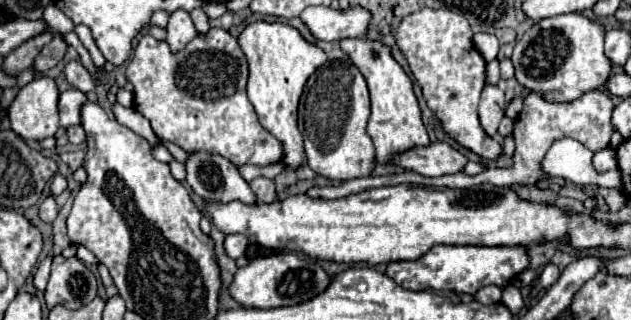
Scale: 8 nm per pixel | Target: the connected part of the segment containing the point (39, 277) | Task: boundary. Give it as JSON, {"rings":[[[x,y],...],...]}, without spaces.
{"rings":[[[47,257],[47,259],[43,259],[43,261],[39,263],[39,267],[37,267],[37,271],[35,271],[33,283],[35,283],[35,287],[37,287],[39,291],[45,291],[45,285],[47,285],[47,281],[49,281],[49,267],[51,267],[51,259]]]}

